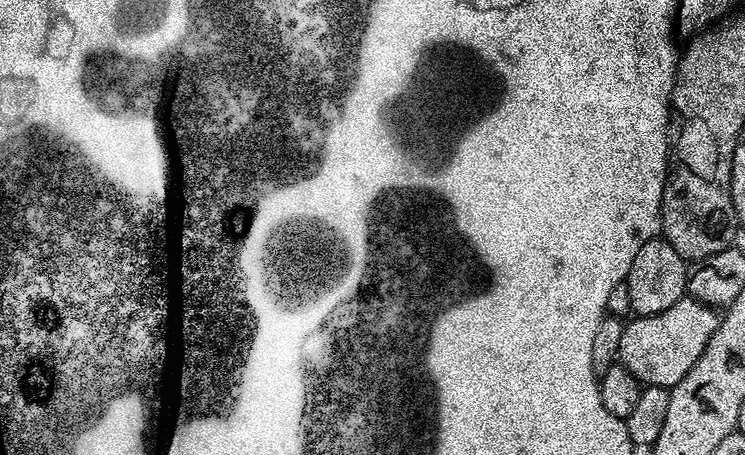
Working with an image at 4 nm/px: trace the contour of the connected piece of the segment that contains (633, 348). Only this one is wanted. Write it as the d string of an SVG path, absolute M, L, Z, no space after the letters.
M691 298L674 302L674 306L670 306L670 310L662 310L662 314L636 316L624 324L619 363L630 370L641 385L670 390L690 374L694 362L702 358L702 350L706 350L719 325L717 309Z

